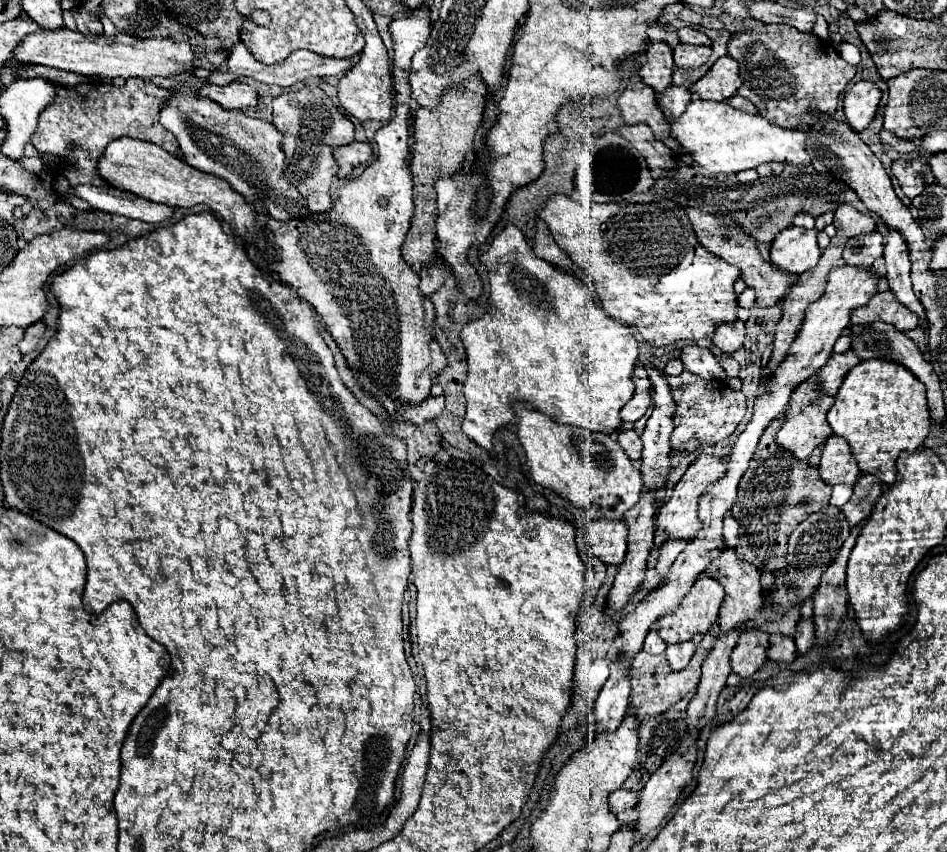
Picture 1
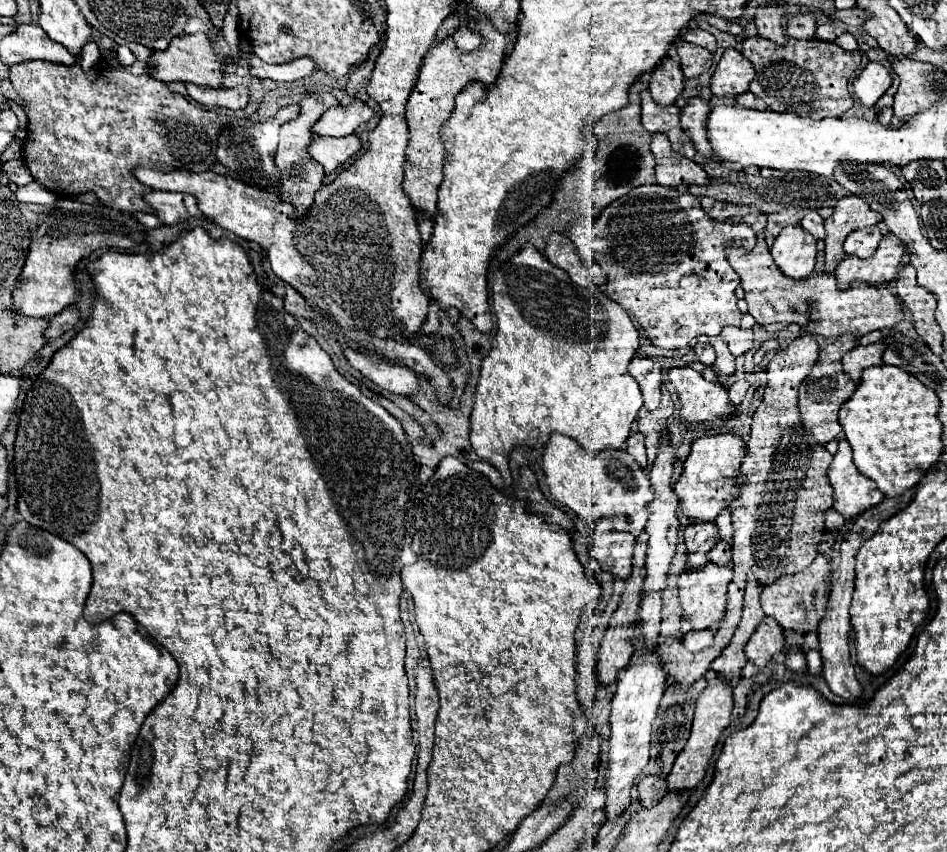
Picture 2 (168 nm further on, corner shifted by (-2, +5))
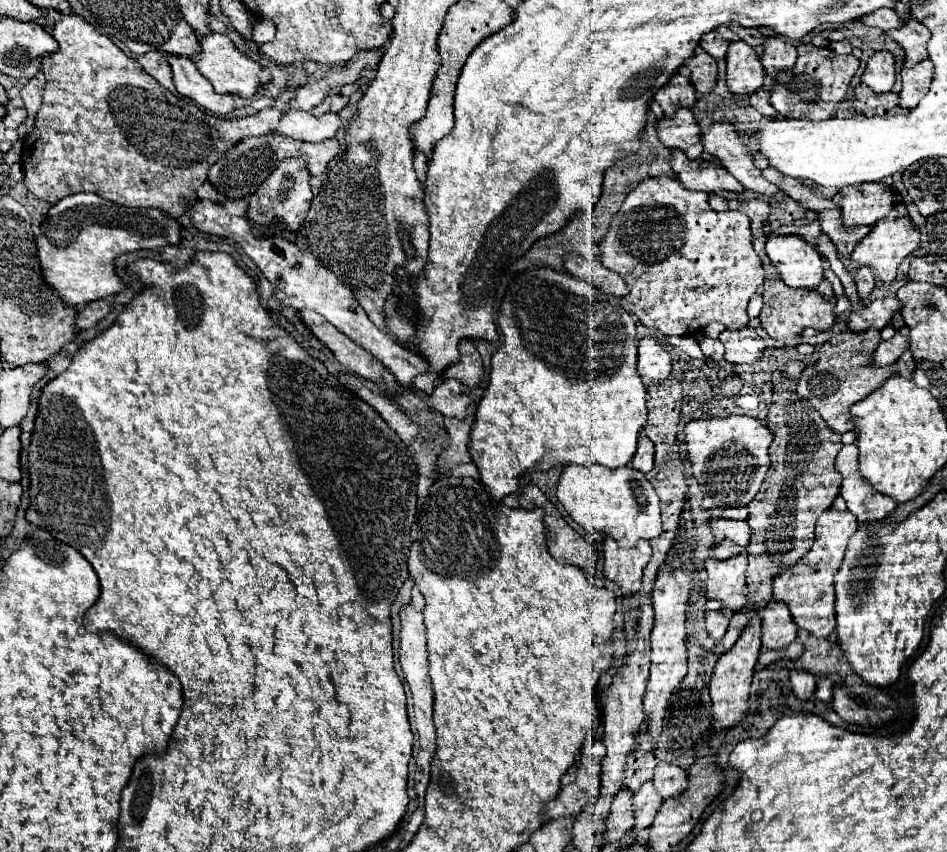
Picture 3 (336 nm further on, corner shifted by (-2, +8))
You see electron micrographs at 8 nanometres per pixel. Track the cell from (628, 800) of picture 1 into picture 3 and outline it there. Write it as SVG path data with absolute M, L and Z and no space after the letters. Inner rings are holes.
M658 764L654 770L654 786L662 794L662 798L674 798L680 796L686 790L686 770L674 764Z

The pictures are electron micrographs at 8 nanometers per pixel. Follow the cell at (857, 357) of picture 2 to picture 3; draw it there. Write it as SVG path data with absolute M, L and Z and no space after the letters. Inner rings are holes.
M900 332L892 340L882 340L874 352L874 366L880 368L896 364L896 360L904 354L906 348L908 348L908 338L902 336Z

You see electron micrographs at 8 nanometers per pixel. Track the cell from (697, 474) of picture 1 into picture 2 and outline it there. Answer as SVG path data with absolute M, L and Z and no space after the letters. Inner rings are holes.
M732 433L700 437L692 443L692 451L684 463L684 473L674 485L674 493L678 495L678 507L692 523L714 521L718 513L730 505L730 501L736 497L734 477L738 475L744 455L744 441Z

